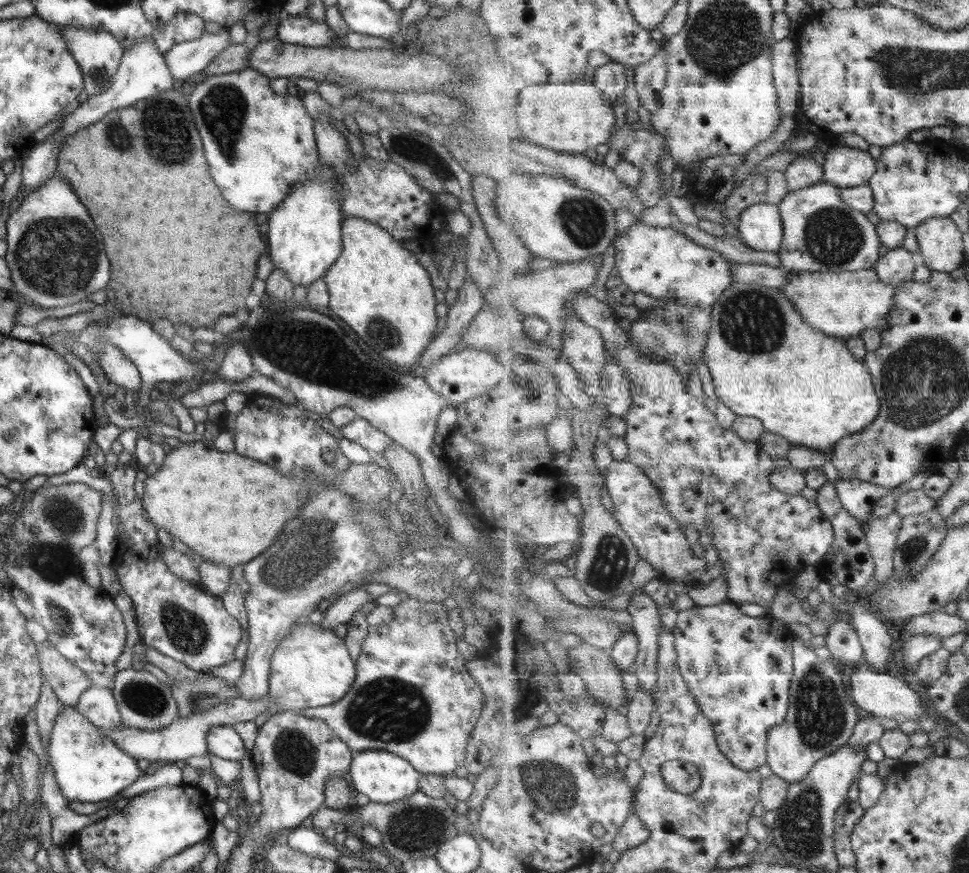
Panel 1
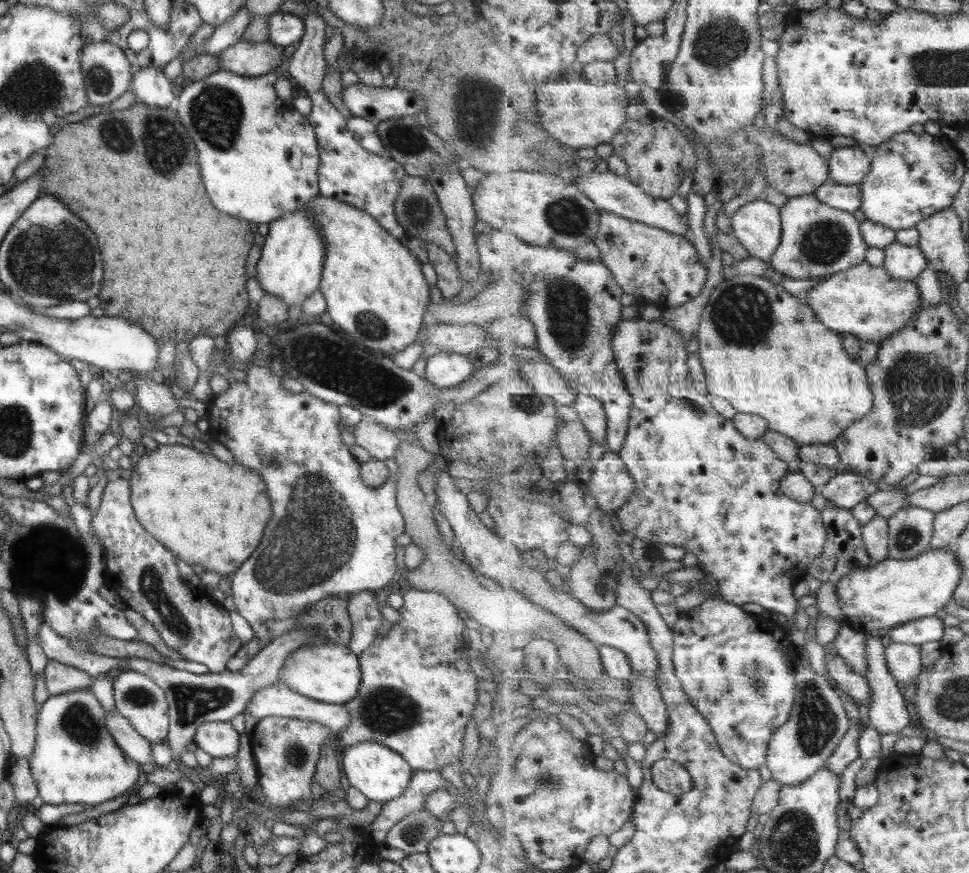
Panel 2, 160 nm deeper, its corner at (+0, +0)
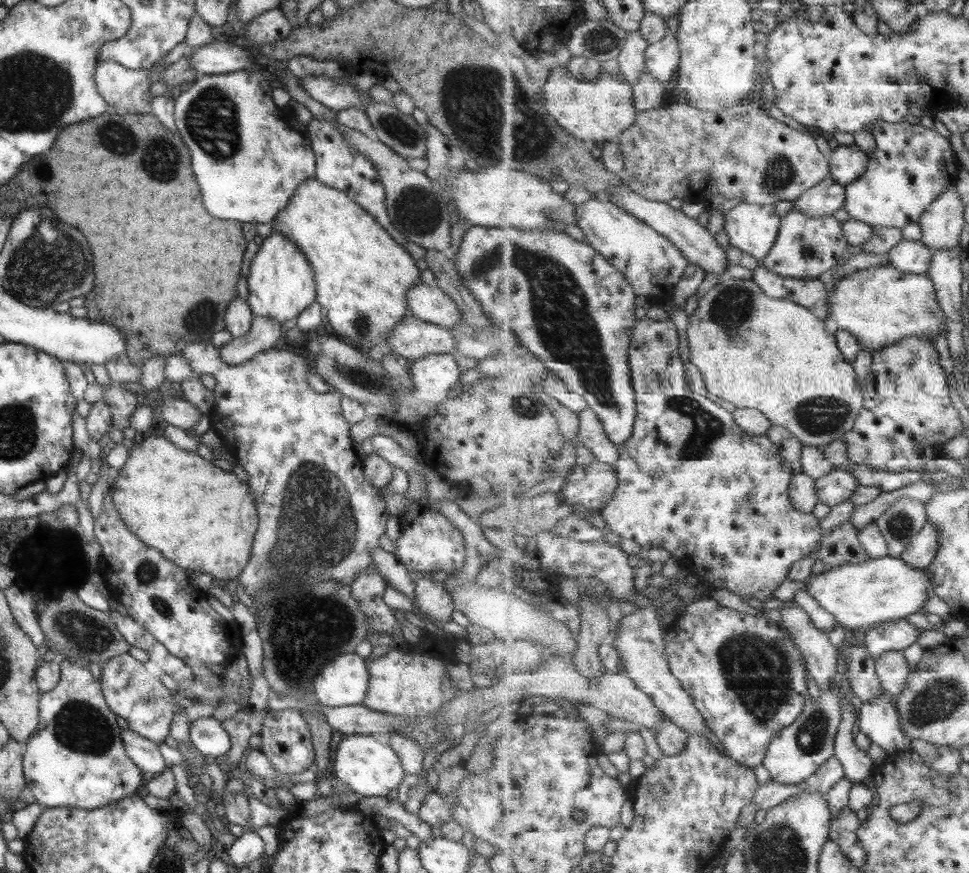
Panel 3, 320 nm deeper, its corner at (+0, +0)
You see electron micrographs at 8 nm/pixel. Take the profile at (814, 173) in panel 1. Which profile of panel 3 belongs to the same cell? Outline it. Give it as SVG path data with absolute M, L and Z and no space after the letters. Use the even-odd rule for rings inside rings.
M685 96L672 102L669 106L639 111L635 124L617 141L624 156L623 184L648 200L669 202L678 198L704 204L720 194L728 200L776 206L780 201L797 201L832 174L830 159L817 148L813 136L772 118L762 107L741 104L731 110L711 111L689 106Z

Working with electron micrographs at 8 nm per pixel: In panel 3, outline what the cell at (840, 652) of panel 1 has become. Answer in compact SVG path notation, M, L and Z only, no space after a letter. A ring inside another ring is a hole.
M864 644L850 645L849 668L846 672L850 686L862 702L871 702L883 693L881 680L876 672L876 659Z

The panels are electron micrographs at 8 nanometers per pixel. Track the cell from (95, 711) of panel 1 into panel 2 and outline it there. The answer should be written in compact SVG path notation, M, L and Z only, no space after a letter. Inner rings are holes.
M105 712L106 731L113 737L122 752L138 765L154 764L151 760L150 742L143 738L119 713Z

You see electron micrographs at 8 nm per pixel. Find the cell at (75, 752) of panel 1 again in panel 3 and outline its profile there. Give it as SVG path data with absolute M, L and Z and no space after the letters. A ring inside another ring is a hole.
M73 661L59 662L59 673L59 683L53 690L40 694L38 723L24 744L22 773L25 786L31 790L35 803L45 809L65 806L91 810L135 794L137 788L144 785L145 777L124 751L120 728L115 723L116 716L104 701L100 683L87 667Z

